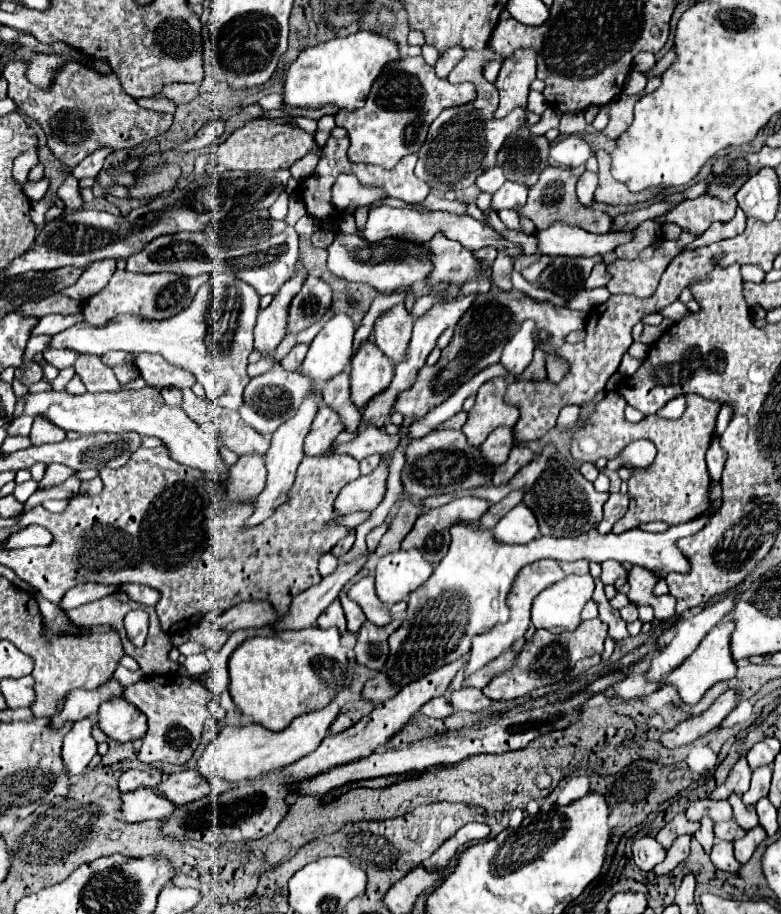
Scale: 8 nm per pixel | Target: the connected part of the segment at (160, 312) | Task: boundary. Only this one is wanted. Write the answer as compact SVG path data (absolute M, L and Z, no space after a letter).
M118 270L114 272L112 280L108 282L108 286L88 298L88 302L82 306L85 321L94 326L103 326L112 318L122 314L140 314L144 318L170 318L172 314L184 310L184 306L188 306L188 302L192 302L196 290L208 280L208 274L200 274L194 278L188 276L178 276L178 274L132 274L126 270Z

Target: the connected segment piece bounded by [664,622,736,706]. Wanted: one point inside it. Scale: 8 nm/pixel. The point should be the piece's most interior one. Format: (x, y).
(711, 662)

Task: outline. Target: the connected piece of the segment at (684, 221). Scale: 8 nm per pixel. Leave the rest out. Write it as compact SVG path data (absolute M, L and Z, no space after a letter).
M704 194L694 200L680 202L674 210L664 216L654 218L656 224L678 224L682 230L688 230L694 236L700 236L708 230L712 222L730 222L736 214L738 202L732 198L730 202L722 202L716 196Z

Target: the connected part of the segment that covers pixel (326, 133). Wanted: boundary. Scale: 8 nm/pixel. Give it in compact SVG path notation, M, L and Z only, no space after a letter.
M322 116L322 118L318 120L318 134L316 134L314 140L320 144L320 148L322 148L322 144L324 144L324 140L330 138L330 130L332 130L334 126L336 126L336 124L334 124L334 116Z

